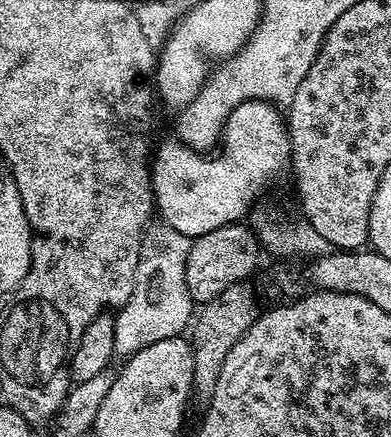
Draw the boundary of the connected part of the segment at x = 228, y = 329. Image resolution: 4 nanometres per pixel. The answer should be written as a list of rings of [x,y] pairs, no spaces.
[[[241,283],[234,287],[226,287],[218,299],[209,301],[199,310],[198,320],[191,326],[190,340],[194,355],[194,383],[192,396],[200,403],[206,403],[214,395],[214,387],[218,387],[218,375],[222,375],[222,363],[226,363],[226,355],[230,355],[230,347],[246,335],[246,331],[256,322],[258,308],[252,302],[251,284]]]

